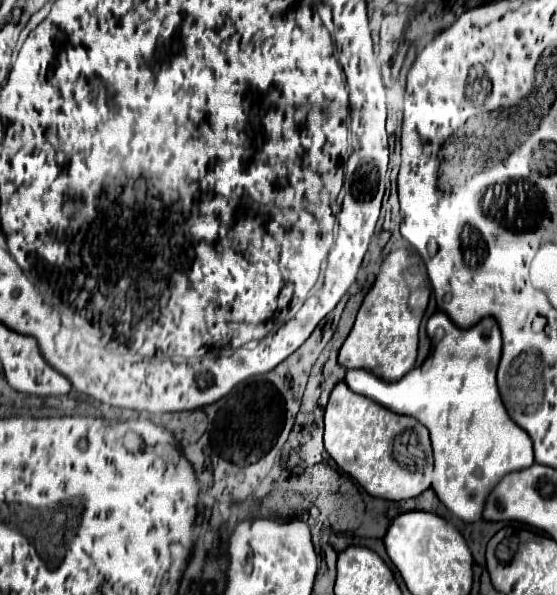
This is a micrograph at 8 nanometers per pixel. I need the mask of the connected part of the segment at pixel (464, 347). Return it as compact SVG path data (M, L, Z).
M435 313L427 325L443 327L445 337L437 343L424 360L424 362L411 369L401 381L387 383L373 373L367 373L363 369L347 369L345 383L359 395L371 397L373 401L379 401L383 407L411 415L417 421L421 421L429 433L431 433L431 443L433 443L433 457L435 457L435 471L433 471L433 491L437 493L439 501L459 519L463 521L479 521L483 515L483 507L487 501L487 495L491 489L507 475L513 471L523 471L529 469L533 461L533 445L529 435L511 421L507 415L503 401L497 391L497 365L501 359L501 329L495 317L483 317L477 325L469 329L457 327L445 313Z

